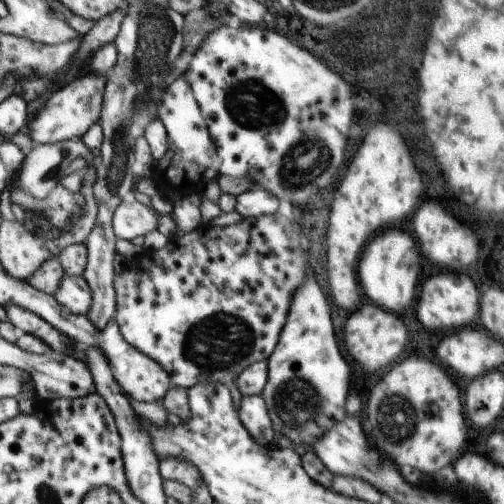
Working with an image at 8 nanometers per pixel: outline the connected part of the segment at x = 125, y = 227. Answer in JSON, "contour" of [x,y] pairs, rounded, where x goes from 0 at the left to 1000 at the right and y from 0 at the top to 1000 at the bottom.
{"contour":[[[276,399],[242,405],[228,417],[224,454],[232,472],[266,476],[270,468],[292,468],[310,456],[313,429],[304,413],[298,413]]]}

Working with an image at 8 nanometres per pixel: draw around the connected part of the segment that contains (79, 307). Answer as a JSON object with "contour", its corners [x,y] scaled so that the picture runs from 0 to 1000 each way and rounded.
{"contour":[[[129,544],[105,585],[127,611],[147,623],[173,625],[185,605],[179,563],[165,548],[143,550]]]}

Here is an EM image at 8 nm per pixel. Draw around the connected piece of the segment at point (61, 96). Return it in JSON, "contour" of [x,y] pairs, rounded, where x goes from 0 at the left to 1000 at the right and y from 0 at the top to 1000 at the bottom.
{"contour":[[[198,145],[159,149],[129,173],[111,181],[65,236],[60,236],[50,262],[67,278],[67,286],[113,284],[139,276],[159,278],[196,242],[202,232],[204,187],[210,183],[212,151]]]}

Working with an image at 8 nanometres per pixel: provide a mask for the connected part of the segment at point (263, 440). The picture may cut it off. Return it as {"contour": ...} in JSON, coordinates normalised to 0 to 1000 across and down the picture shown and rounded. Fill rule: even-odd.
{"contour":[[[516,784],[482,786],[474,827],[518,887],[542,885],[544,851],[524,792]]]}

